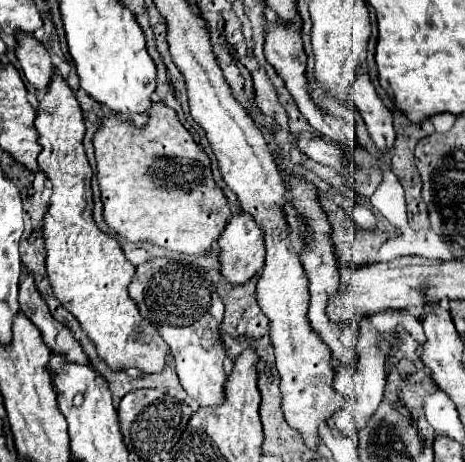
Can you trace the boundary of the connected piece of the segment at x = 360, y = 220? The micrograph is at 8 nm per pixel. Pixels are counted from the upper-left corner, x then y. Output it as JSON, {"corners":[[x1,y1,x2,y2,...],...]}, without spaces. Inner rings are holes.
{"corners":[[355,206,353,218,355,218,355,222,357,222,361,228,373,228,373,226,375,226,375,214,373,214,371,210,367,210,367,208]]}

